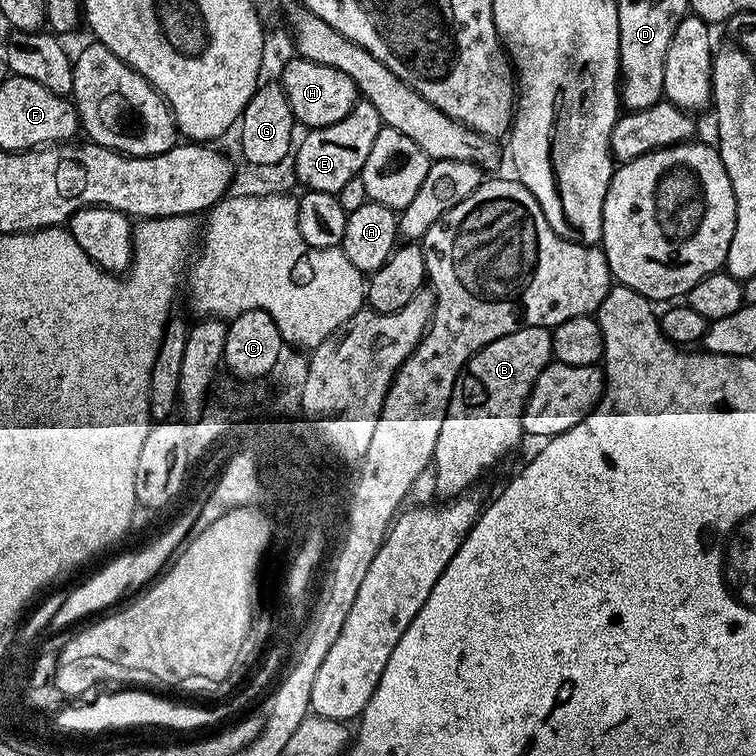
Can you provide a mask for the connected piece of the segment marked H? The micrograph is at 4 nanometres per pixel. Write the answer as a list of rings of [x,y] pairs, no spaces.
[[[299,54],[284,64],[278,83],[286,94],[286,102],[292,111],[292,119],[297,125],[305,124],[305,129],[330,126],[334,122],[342,122],[346,114],[355,106],[358,99],[356,83],[342,70],[334,70],[334,66],[326,66],[322,62],[314,62]]]

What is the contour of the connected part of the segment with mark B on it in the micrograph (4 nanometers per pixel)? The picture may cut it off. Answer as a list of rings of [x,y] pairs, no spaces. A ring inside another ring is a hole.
[[[538,326],[514,330],[514,334],[506,334],[490,342],[490,346],[478,350],[469,358],[467,366],[460,371],[460,377],[456,380],[446,418],[442,418],[442,434],[438,434],[438,446],[432,455],[434,472],[436,468],[436,488],[444,495],[441,497],[455,498],[467,493],[471,489],[468,487],[483,472],[490,471],[507,452],[519,446],[520,436],[525,435],[522,414],[530,398],[530,390],[534,382],[538,382],[538,374],[542,374],[542,370],[550,363],[553,363],[552,333]]]

